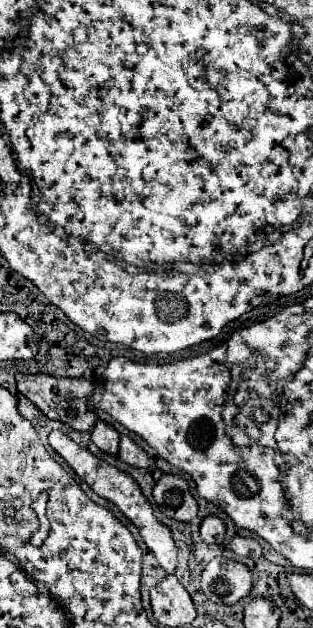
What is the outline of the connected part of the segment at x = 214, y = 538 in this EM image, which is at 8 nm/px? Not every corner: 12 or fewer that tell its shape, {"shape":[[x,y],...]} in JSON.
{"shape":[[206,516],[200,536],[206,544],[222,544],[226,524],[218,516]]}

